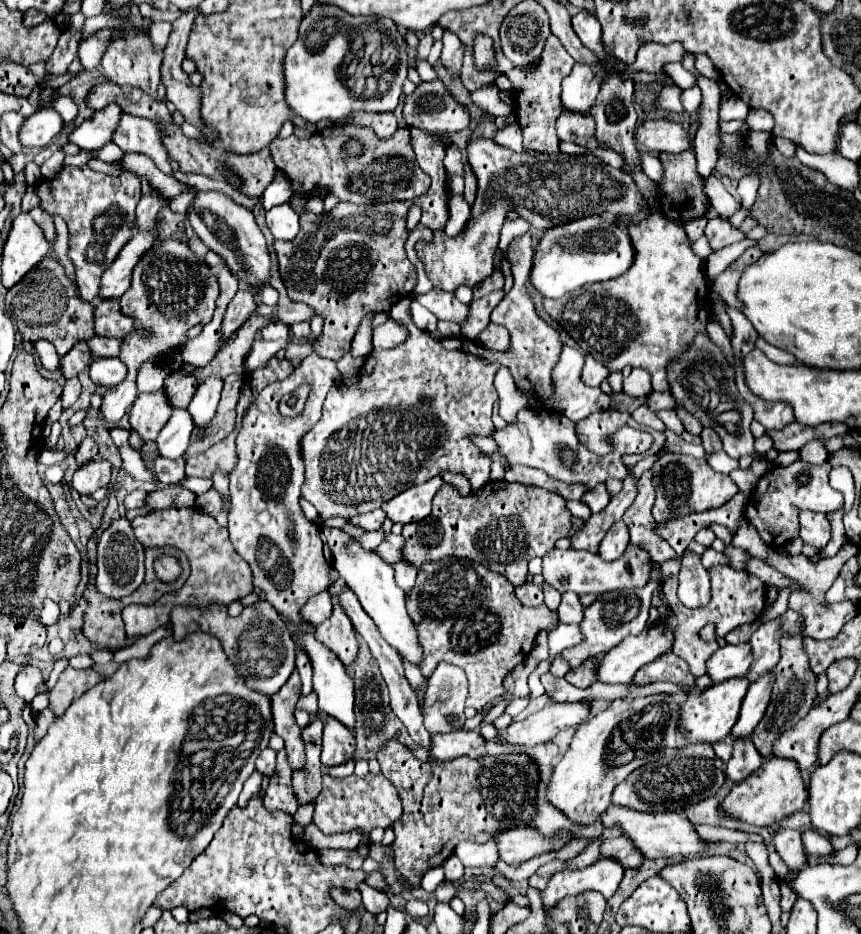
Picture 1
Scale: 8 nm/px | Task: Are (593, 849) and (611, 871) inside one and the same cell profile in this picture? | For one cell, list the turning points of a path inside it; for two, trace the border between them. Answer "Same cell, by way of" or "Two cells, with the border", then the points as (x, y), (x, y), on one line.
Two cells, with the border (554, 872), (565, 869), (571, 869), (572, 871), (585, 869), (600, 858)

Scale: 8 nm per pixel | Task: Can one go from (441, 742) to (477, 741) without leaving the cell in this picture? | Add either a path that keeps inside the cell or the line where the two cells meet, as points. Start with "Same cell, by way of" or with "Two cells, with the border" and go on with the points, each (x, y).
Same cell, by way of (464, 743)

